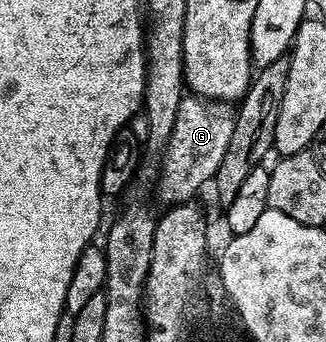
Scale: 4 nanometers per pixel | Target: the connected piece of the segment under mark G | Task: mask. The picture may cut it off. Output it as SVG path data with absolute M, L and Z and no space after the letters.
M184 96L169 144L163 153L163 169L157 179L157 198L163 204L192 201L198 195L201 184L215 177L217 168L221 168L221 160L225 160L225 148L229 148L229 140L233 136L235 115L236 111L228 103Z

